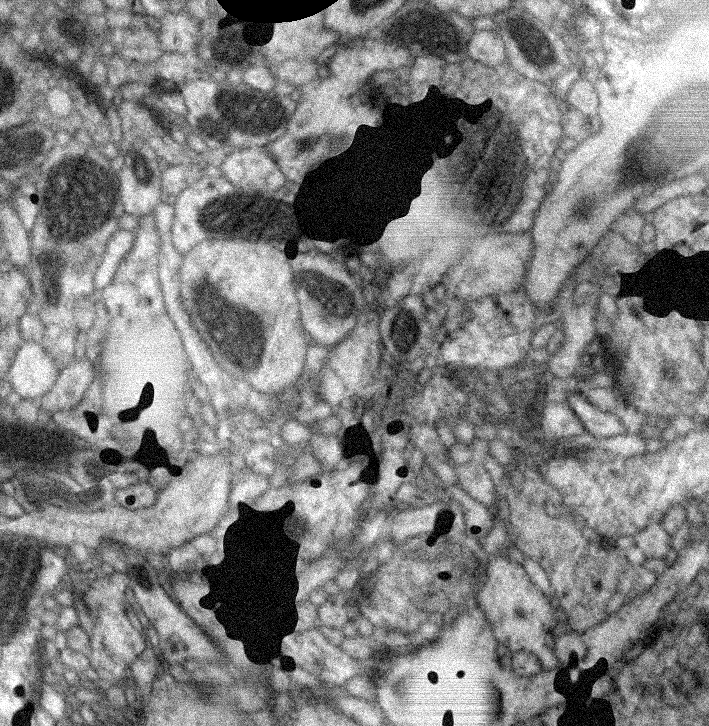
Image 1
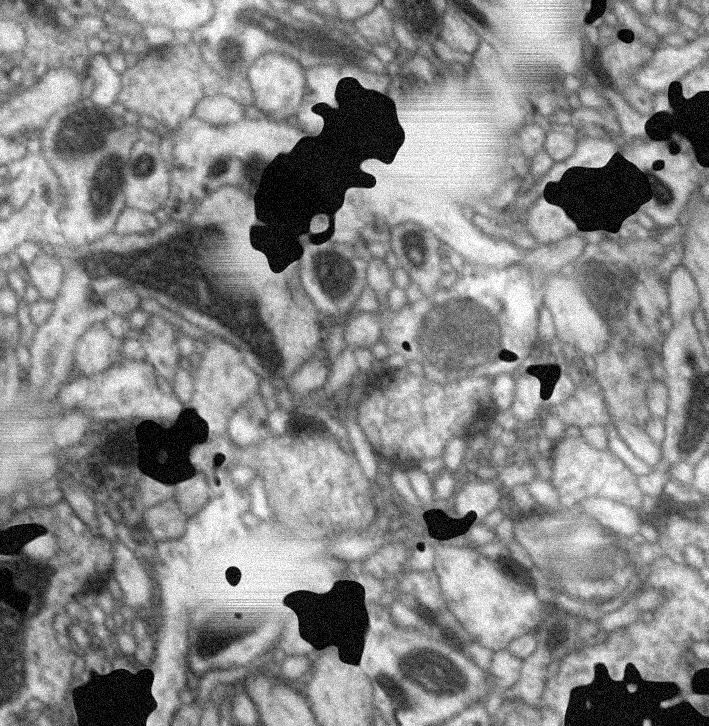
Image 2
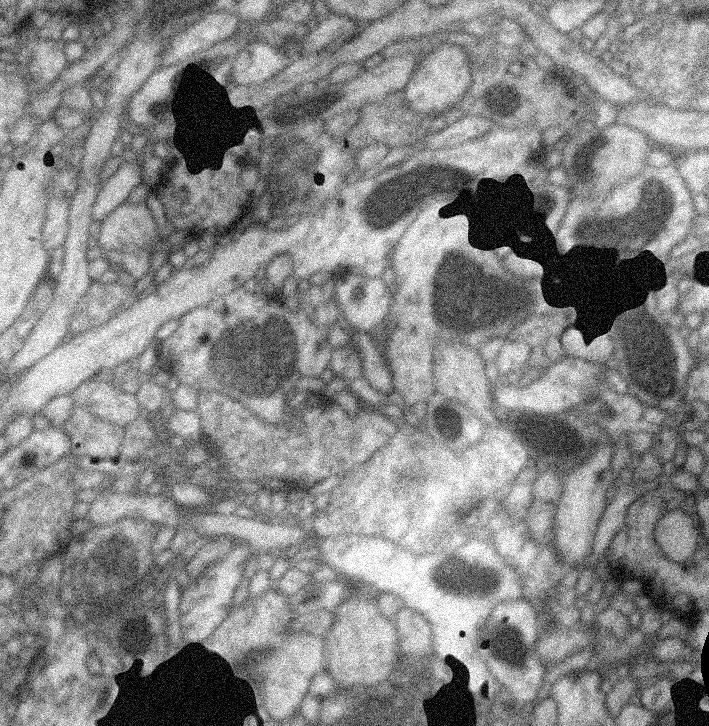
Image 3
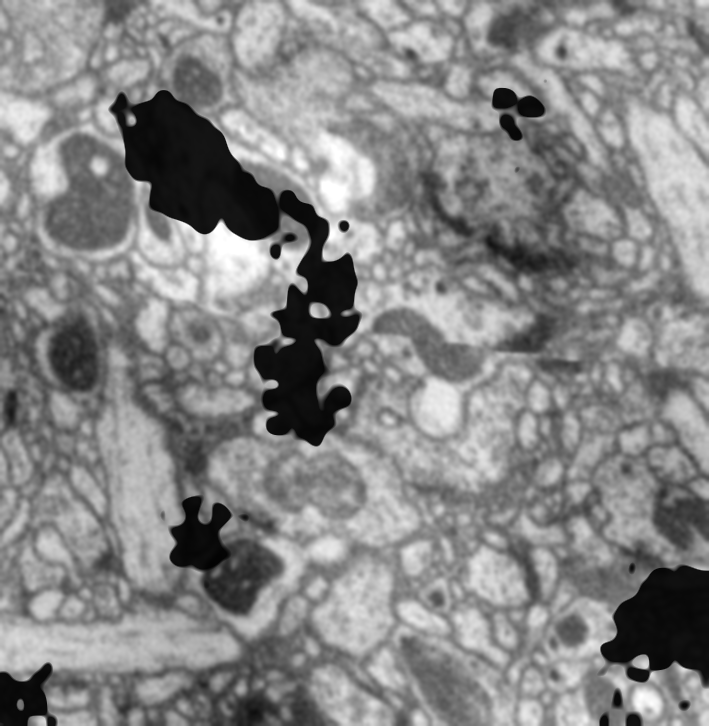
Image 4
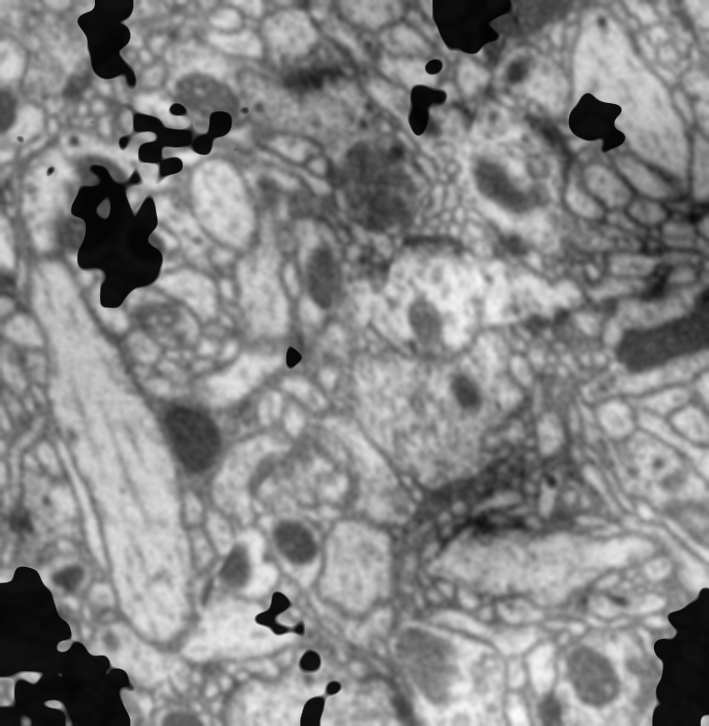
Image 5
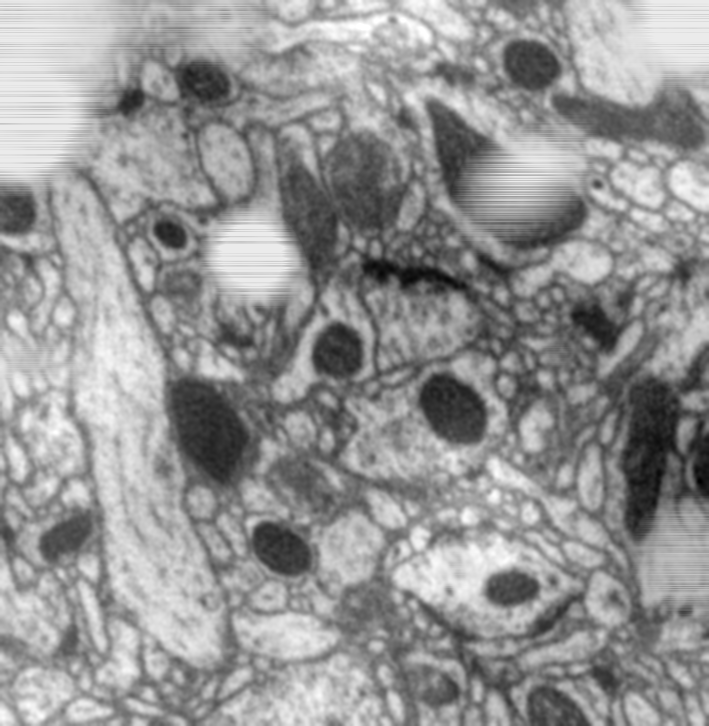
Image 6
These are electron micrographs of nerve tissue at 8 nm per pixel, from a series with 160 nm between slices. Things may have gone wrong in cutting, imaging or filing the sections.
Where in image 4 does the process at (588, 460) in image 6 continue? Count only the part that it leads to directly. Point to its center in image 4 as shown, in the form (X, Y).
(633, 441)

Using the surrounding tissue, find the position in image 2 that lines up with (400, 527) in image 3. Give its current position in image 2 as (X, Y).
(304, 510)

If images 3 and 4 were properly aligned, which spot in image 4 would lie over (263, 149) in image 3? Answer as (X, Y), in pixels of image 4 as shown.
(428, 130)

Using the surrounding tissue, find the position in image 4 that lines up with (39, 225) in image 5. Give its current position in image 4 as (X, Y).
(66, 207)

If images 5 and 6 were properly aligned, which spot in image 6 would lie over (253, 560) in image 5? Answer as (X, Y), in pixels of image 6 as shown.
(247, 570)

